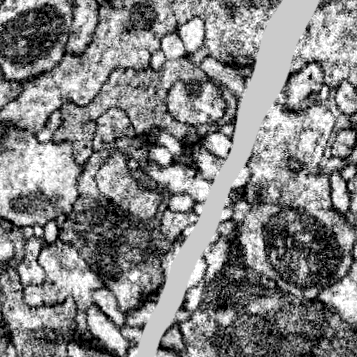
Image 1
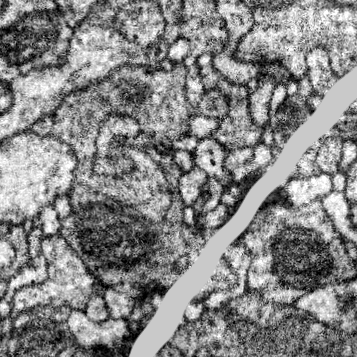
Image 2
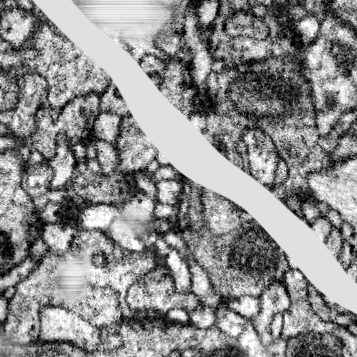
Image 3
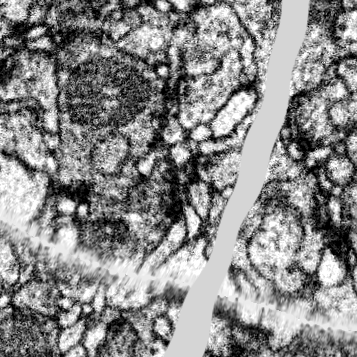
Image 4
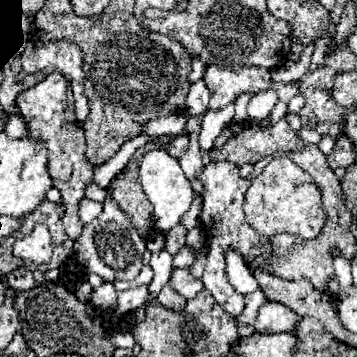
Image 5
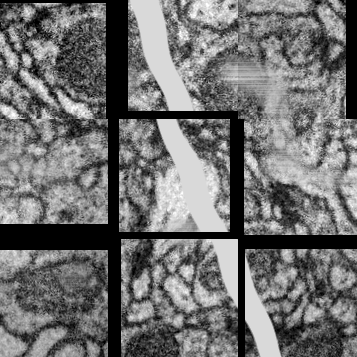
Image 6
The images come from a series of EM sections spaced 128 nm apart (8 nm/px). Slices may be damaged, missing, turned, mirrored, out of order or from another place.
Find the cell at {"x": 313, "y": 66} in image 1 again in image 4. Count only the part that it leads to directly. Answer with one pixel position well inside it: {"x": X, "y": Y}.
{"x": 220, "y": 170}

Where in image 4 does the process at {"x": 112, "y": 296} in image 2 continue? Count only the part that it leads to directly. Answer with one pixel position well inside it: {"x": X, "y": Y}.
{"x": 131, "y": 295}

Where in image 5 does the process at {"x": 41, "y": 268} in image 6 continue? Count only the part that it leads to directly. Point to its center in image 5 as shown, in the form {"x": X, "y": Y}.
{"x": 290, "y": 258}

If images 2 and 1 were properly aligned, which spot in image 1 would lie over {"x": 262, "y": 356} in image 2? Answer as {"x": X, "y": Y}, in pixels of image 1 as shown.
{"x": 265, "y": 354}

